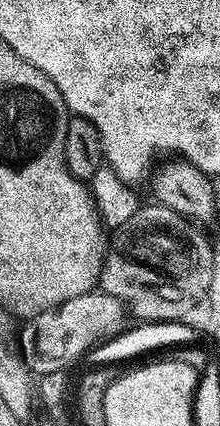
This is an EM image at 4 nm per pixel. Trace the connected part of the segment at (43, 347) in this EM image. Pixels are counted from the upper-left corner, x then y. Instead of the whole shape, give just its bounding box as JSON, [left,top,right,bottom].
[26,290,126,372]

